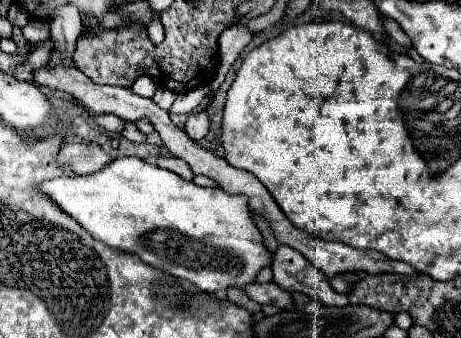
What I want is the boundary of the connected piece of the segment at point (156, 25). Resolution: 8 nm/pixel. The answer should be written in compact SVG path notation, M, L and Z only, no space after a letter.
M159 16L151 20L147 32L149 32L149 40L151 40L153 44L159 44L159 42L163 40L163 26L161 26L161 22L159 22Z

